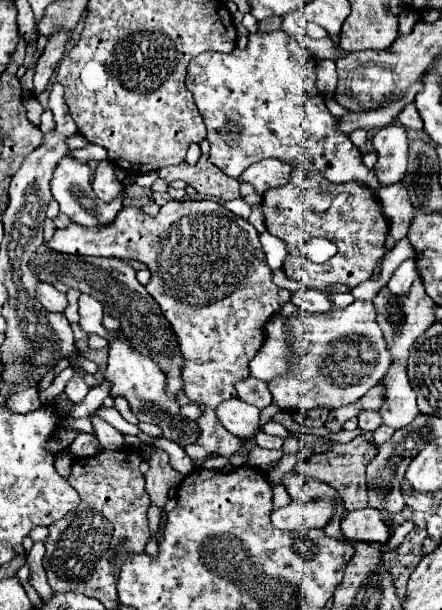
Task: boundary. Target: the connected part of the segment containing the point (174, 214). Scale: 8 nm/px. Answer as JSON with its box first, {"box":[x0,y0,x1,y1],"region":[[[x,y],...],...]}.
{"box":[47,201,291,461],"region":[[[169,201],[161,207],[157,217],[149,217],[139,207],[123,207],[111,225],[99,225],[87,229],[83,225],[71,223],[65,229],[55,229],[53,237],[47,241],[47,247],[59,253],[71,255],[95,255],[95,257],[117,257],[117,259],[137,259],[145,263],[151,271],[151,281],[147,283],[149,295],[159,303],[163,315],[169,319],[173,331],[179,337],[181,353],[185,355],[183,381],[185,395],[189,401],[201,401],[205,411],[199,425],[199,437],[195,443],[185,447],[185,453],[193,461],[203,461],[211,453],[221,457],[233,457],[243,453],[245,441],[227,433],[215,417],[219,403],[237,399],[235,383],[249,377],[249,361],[255,357],[255,349],[263,345],[263,327],[273,313],[277,313],[287,301],[291,301],[291,291],[281,289],[273,283],[273,271],[269,269],[263,247],[259,241],[259,231],[247,221],[227,211],[217,201]]]}

